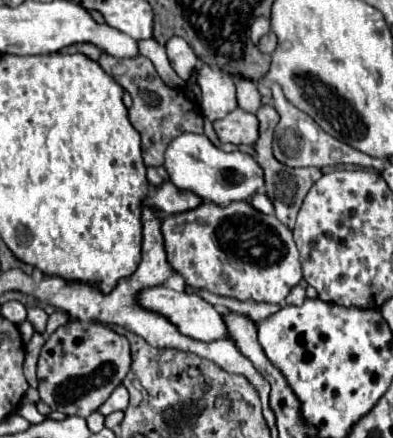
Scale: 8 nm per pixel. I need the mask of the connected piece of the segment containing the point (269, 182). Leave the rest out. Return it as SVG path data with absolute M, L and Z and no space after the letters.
M262 105L258 111L256 111L256 117L260 121L260 139L256 141L254 149L256 149L256 161L258 165L264 169L264 179L266 179L266 193L270 195L274 207L276 207L276 217L288 227L288 229L294 229L294 223L296 223L296 215L298 215L298 209L306 197L306 193L310 191L310 187L322 177L322 171L320 169L314 169L314 167L304 167L304 169L290 169L282 163L278 163L272 155L272 133L274 133L274 127L278 125L278 111L272 107L272 105Z

